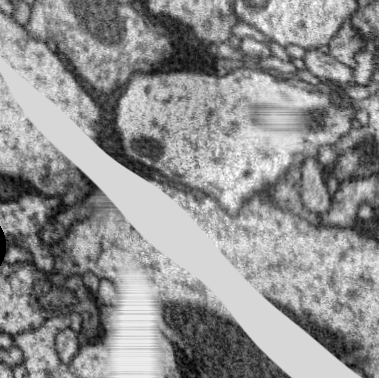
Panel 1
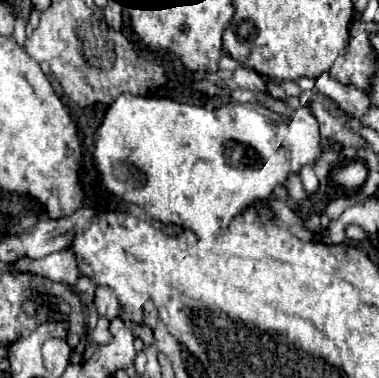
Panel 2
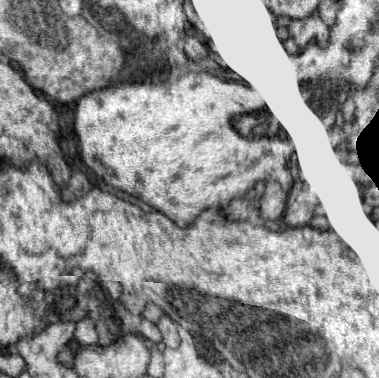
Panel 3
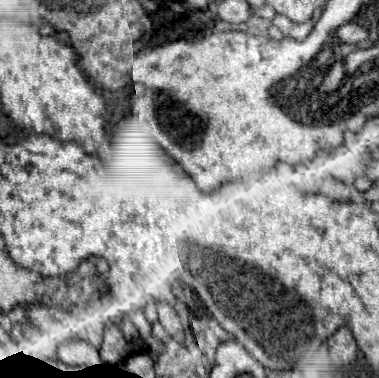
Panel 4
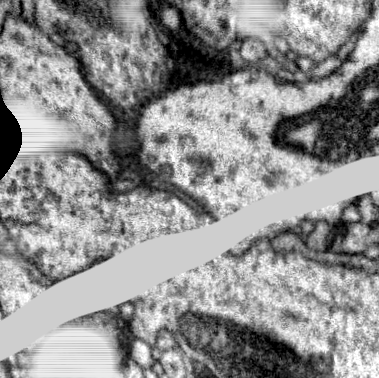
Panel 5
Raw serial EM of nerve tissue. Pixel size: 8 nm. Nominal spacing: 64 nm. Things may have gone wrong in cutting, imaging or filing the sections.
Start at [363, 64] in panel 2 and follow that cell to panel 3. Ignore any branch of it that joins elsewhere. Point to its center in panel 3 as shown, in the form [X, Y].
[327, 8]

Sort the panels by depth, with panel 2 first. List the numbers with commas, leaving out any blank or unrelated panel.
2, 1, 3, 5, 4

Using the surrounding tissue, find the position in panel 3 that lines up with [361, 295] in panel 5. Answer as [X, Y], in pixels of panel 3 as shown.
[319, 254]

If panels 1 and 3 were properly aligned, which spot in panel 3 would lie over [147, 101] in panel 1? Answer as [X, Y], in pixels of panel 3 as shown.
[98, 111]

